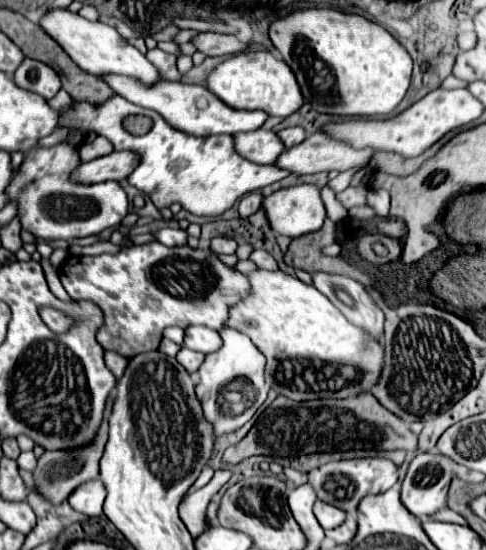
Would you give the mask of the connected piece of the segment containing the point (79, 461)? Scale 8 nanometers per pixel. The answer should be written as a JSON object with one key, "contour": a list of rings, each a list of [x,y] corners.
{"contour":[[[112,398],[108,400],[108,408],[104,412],[104,424],[100,426],[100,444],[96,444],[96,448],[92,448],[92,452],[44,452],[44,456],[38,460],[34,478],[36,478],[36,484],[44,498],[56,500],[56,504],[60,504],[60,500],[68,498],[68,492],[72,492],[72,488],[80,486],[86,480],[92,480],[98,474],[98,460],[102,456],[102,448],[104,448],[106,436],[108,436],[106,420],[108,420],[110,404],[112,404]]]}

